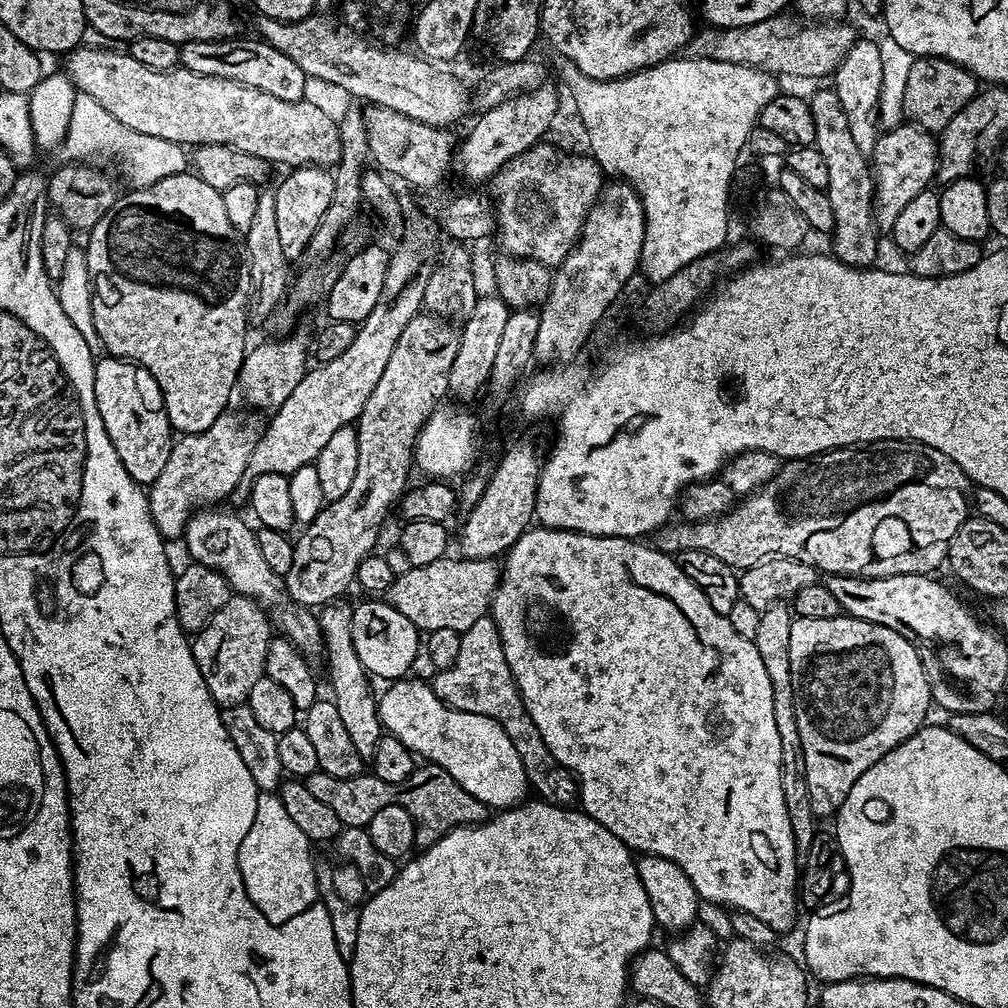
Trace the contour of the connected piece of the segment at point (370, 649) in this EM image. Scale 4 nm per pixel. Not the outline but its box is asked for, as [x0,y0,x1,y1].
[352,598,422,680]

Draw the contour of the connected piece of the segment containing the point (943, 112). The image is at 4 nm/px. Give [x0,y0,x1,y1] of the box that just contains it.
[904,56,978,134]

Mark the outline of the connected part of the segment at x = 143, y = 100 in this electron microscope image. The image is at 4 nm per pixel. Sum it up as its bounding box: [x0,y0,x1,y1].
[63,48,340,166]

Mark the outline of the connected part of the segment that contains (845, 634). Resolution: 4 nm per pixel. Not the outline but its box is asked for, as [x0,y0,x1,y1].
[790,614,933,818]

